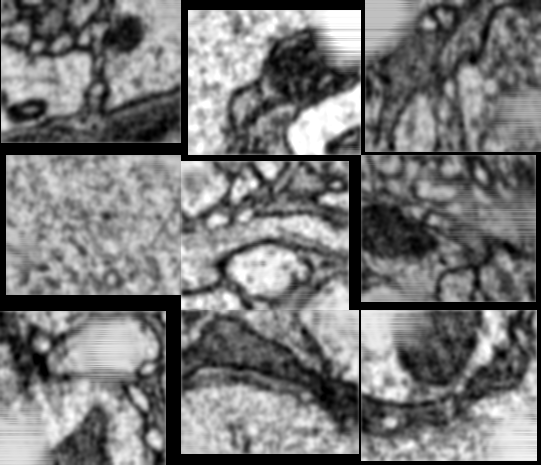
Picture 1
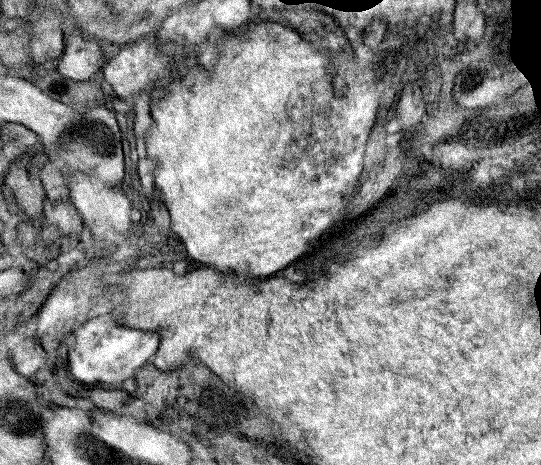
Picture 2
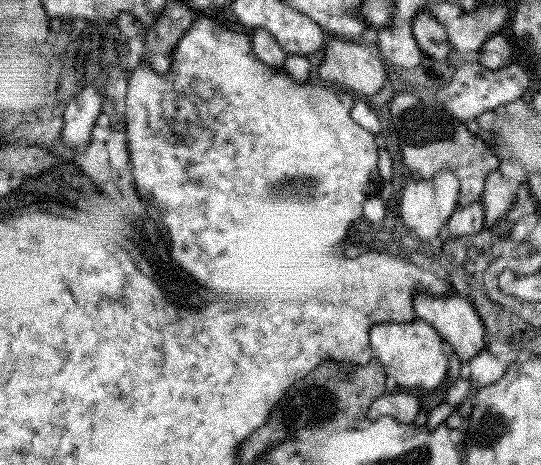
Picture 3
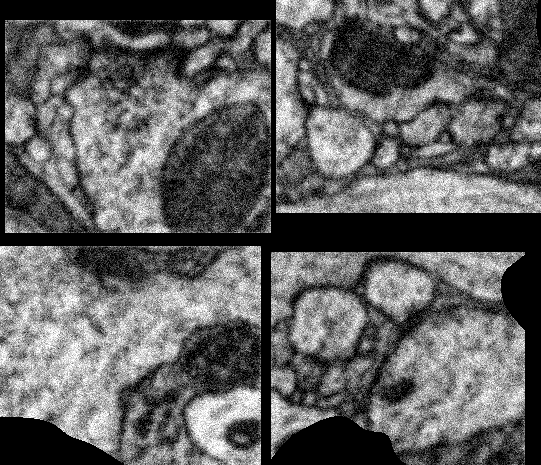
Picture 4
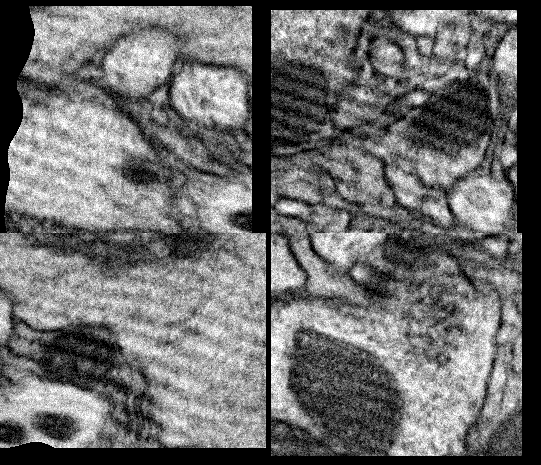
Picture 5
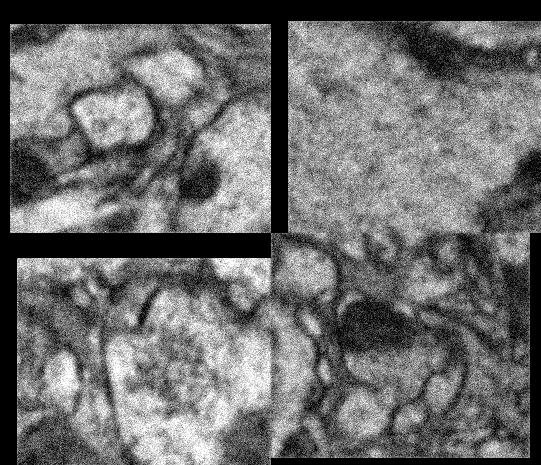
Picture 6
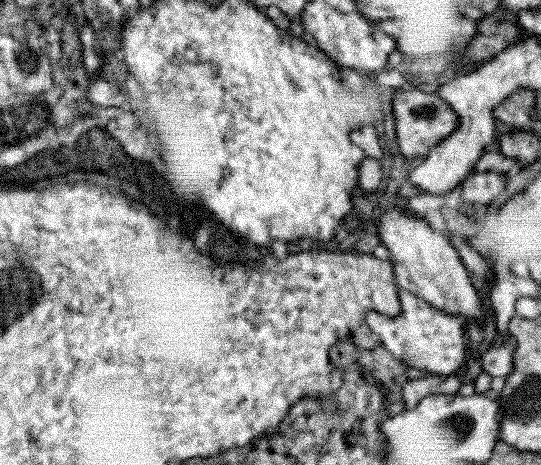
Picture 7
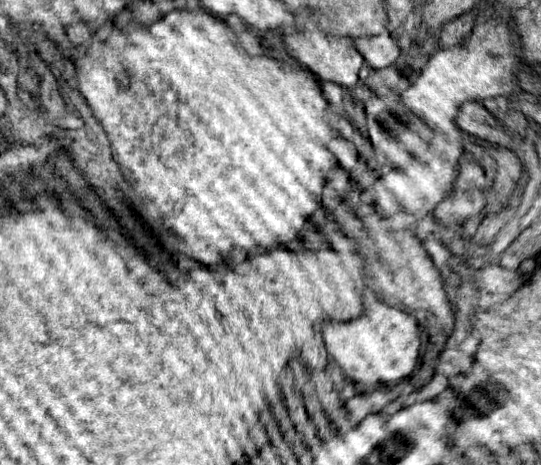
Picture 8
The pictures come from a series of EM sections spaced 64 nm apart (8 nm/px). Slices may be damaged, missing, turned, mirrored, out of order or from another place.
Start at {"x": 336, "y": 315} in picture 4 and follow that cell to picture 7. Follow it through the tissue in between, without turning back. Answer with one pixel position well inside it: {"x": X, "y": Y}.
{"x": 428, "y": 340}

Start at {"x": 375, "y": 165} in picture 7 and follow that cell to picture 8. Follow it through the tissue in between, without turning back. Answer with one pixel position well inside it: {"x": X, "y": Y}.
{"x": 334, "y": 187}

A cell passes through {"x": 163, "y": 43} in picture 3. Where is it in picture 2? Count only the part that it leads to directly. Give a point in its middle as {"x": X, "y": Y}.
{"x": 316, "y": 25}

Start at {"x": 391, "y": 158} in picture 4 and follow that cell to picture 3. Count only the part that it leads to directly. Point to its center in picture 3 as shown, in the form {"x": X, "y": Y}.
{"x": 463, "y": 221}

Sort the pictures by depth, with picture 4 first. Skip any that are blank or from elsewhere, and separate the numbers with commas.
4, 5, 1, 6, 3, 2, 8, 7

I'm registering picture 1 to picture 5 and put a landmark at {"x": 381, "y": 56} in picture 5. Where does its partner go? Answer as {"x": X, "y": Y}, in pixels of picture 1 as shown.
{"x": 459, "y": 176}

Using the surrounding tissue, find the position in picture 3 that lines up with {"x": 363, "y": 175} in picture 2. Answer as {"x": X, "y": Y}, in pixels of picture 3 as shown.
{"x": 132, "y": 165}

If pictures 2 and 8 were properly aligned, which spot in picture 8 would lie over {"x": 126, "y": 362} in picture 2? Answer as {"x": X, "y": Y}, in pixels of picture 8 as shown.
{"x": 352, "y": 362}

